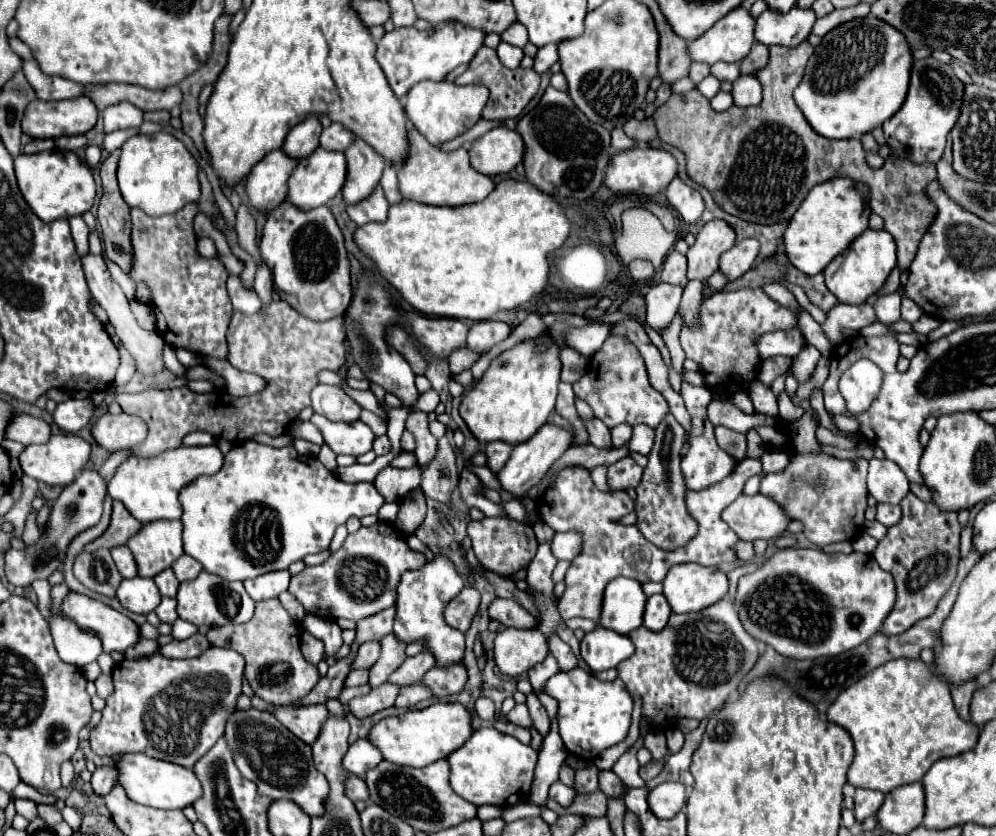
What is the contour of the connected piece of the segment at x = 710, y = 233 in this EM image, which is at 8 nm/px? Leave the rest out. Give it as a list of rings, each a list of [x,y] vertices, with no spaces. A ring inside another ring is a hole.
[[[710,220],[702,226],[696,242],[690,246],[688,258],[688,280],[706,280],[718,270],[718,258],[722,252],[732,248],[736,242],[734,228],[724,220]]]

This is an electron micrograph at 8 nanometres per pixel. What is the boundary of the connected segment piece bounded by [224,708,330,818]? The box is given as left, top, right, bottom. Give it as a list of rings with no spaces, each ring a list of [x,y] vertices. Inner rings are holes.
[[[234,710],[226,722],[224,738],[234,754],[234,762],[240,774],[256,782],[260,794],[272,800],[292,800],[310,818],[324,812],[324,800],[328,800],[328,782],[312,762],[312,746],[300,742],[294,734],[282,728],[266,710]]]

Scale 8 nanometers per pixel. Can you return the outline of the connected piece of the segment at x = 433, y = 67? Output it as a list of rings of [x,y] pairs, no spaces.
[[[444,22],[430,30],[416,28],[396,28],[388,32],[376,50],[376,60],[382,66],[390,88],[394,92],[408,92],[420,80],[444,80],[448,72],[458,68],[460,64],[468,64],[476,50],[484,44],[484,30],[472,30],[472,26],[460,26],[460,22]]]

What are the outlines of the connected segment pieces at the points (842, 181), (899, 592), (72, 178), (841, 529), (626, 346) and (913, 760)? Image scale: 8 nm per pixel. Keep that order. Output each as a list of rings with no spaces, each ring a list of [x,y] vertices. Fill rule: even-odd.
[[[832,178],[824,184],[816,184],[796,214],[792,216],[786,232],[786,256],[794,268],[800,272],[814,276],[820,274],[838,254],[842,254],[850,242],[860,236],[868,228],[870,208],[866,206],[866,198],[854,180],[848,178]]]
[[[912,492],[906,494],[906,498],[904,498],[904,502],[900,502],[900,506],[902,506],[902,520],[888,528],[886,536],[878,542],[878,546],[872,554],[884,570],[892,572],[892,576],[896,580],[896,604],[894,604],[892,612],[888,614],[888,618],[884,620],[882,630],[880,630],[886,636],[902,634],[918,620],[930,616],[936,610],[938,602],[944,598],[944,594],[950,590],[950,586],[956,578],[956,572],[958,572],[958,562],[960,562],[960,522],[958,522],[956,512],[936,510],[934,502],[926,504],[920,498],[916,498]]]
[[[52,150],[52,152],[38,152],[32,156],[20,154],[14,158],[14,170],[24,200],[42,222],[80,216],[82,212],[90,210],[94,202],[96,196],[94,178],[88,166],[74,152]]]
[[[790,451],[790,466],[780,473],[764,474],[760,493],[774,498],[792,520],[804,522],[804,534],[820,548],[840,540],[852,540],[864,524],[867,502],[867,460],[838,460],[828,454],[800,456]]]
[[[608,336],[604,346],[592,356],[588,372],[576,381],[573,386],[575,396],[585,400],[592,406],[596,418],[600,418],[608,428],[616,424],[648,424],[656,428],[666,414],[670,414],[668,402],[662,398],[658,390],[654,390],[648,382],[648,372],[640,352],[628,338],[624,336]]]
[[[898,658],[884,666],[878,666],[876,670],[860,678],[860,682],[844,690],[828,708],[828,720],[846,728],[854,740],[856,752],[854,762],[848,770],[848,782],[856,788],[862,786],[870,790],[880,790],[884,794],[898,786],[920,782],[936,760],[972,750],[972,746],[976,746],[978,742],[980,732],[974,722],[960,718],[960,714],[956,712],[946,678],[942,678],[930,664],[924,664],[920,658]]]

